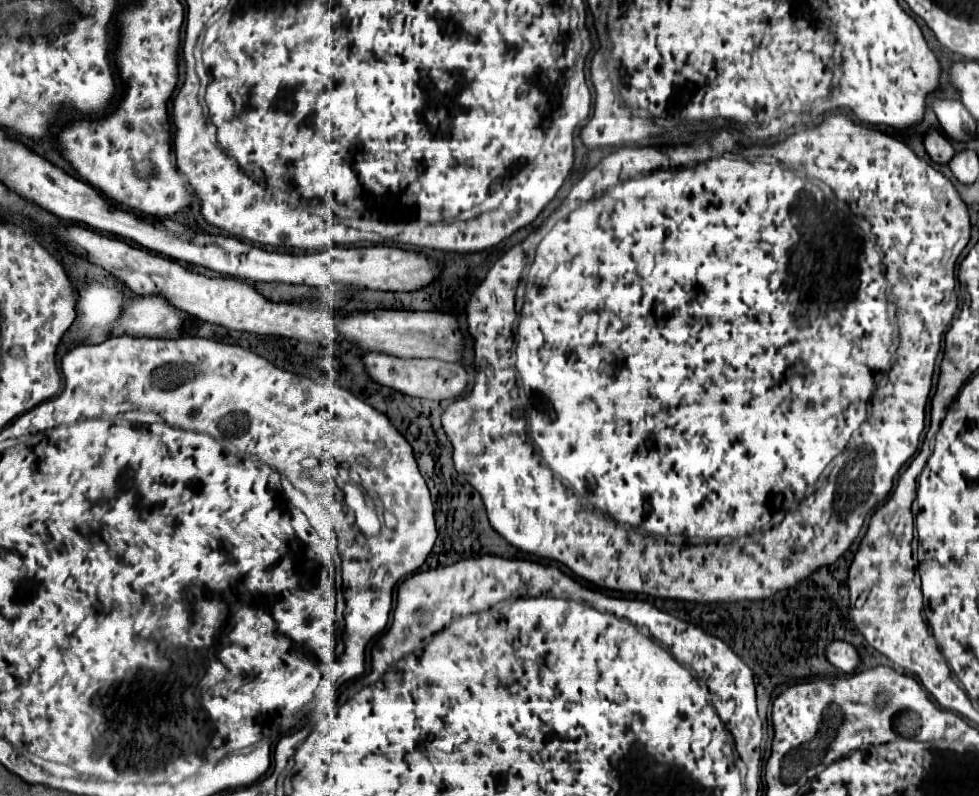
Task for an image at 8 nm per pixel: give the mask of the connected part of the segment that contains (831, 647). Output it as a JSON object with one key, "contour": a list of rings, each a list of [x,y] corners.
{"contour":[[[833,640],[833,642],[829,642],[829,644],[825,646],[825,654],[827,654],[827,660],[829,660],[837,670],[847,672],[847,674],[855,672],[857,664],[859,664],[859,654],[857,654],[857,650],[855,650],[851,644],[843,642],[843,640]]]}

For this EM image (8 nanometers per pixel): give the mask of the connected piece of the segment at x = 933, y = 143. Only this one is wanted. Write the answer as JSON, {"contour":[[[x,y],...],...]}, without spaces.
{"contour":[[[929,128],[925,132],[923,146],[925,146],[927,154],[931,156],[931,160],[937,162],[937,164],[947,164],[949,158],[953,158],[953,154],[955,154],[951,142],[939,130],[935,130],[935,128]]]}

